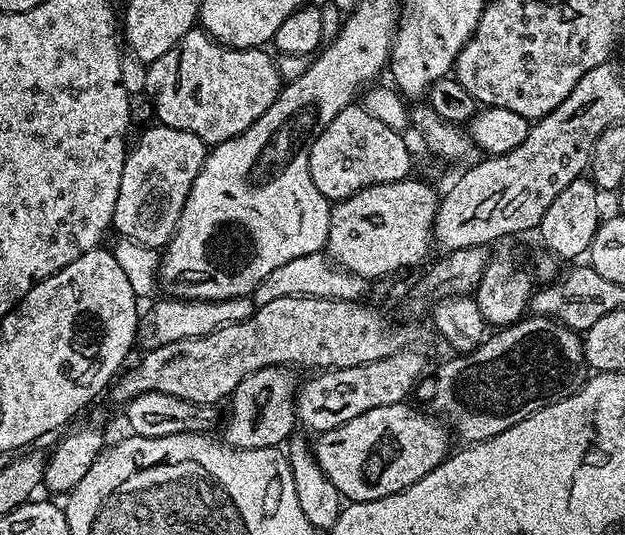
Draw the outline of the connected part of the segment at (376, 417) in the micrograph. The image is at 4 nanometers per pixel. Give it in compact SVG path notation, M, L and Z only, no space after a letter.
M403 402L376 406L376 410L368 410L368 414L360 414L360 418L344 422L344 426L321 433L313 441L320 470L328 474L328 482L347 501L375 500L396 494L420 482L424 474L436 470L446 459L452 441L447 425L437 415L421 412L412 405Z

